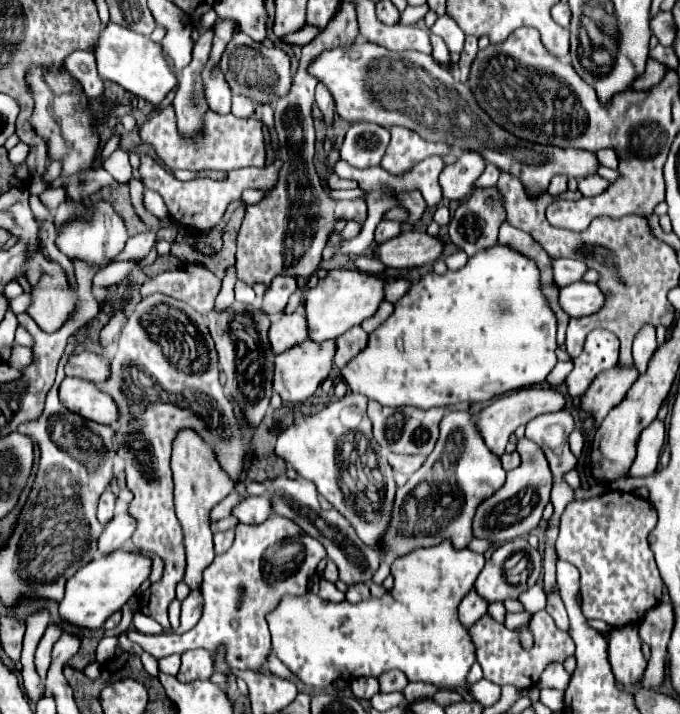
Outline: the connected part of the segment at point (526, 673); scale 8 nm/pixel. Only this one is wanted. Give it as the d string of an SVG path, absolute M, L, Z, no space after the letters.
M546 611L534 613L528 629L534 637L532 649L524 649L520 645L520 635L516 631L506 629L503 624L494 621L490 615L484 615L470 627L470 637L472 637L474 649L476 649L476 661L482 665L486 679L490 679L492 683L498 683L498 685L514 685L520 691L530 689L530 687L538 685L540 675L548 663L564 661L566 657L574 655L572 637L562 635L562 631L556 627L556 623L552 623L552 617Z

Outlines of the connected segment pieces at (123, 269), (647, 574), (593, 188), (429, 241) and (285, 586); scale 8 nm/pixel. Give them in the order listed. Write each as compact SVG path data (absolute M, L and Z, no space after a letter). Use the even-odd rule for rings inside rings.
M130 259L130 261L120 261L120 263L112 263L112 265L106 265L104 269L100 269L94 277L94 283L92 283L92 289L94 289L94 295L98 299L98 303L104 303L106 299L106 287L108 285L114 285L118 281L124 281L128 279L128 275L132 273L132 269L136 269L140 265L140 259Z
M610 489L586 501L572 501L566 507L556 551L560 559L580 571L582 613L586 619L600 619L614 629L638 625L660 603L664 581L648 547L648 533L656 527L656 521L654 505L630 491Z
M596 173L578 179L578 191L580 191L582 195L588 195L588 197L598 195L598 193L602 193L602 187L610 187L610 181L602 179L602 177L596 175Z
M404 231L398 237L382 243L376 251L376 257L386 267L420 267L408 263L434 263L444 247L446 243L440 237L432 237L422 231Z
M272 515L260 525L238 523L234 545L226 553L216 555L214 561L204 569L204 583L200 587L204 597L204 613L198 625L184 635L144 635L136 629L128 631L126 635L132 643L138 643L156 659L168 657L172 653L186 653L190 649L206 649L216 655L216 651L224 647L226 663L230 667L258 671L264 667L272 651L266 615L278 607L284 595L306 595L308 583L324 557L324 547L298 529L292 519ZM288 537L298 541L286 541ZM240 585L244 585L244 599L240 599L238 593ZM238 601L242 601L240 607L236 605Z

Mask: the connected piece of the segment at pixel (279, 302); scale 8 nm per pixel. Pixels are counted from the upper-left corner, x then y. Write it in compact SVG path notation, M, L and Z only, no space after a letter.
M280 277L272 281L272 287L268 287L266 295L264 295L264 311L268 315L276 315L282 313L290 295L298 291L298 283L292 277Z

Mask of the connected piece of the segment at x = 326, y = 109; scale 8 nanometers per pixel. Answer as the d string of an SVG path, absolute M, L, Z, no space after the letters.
M318 83L316 87L316 105L320 107L320 111L324 113L324 123L326 125L332 125L332 117L334 117L334 99L330 95L330 91Z

